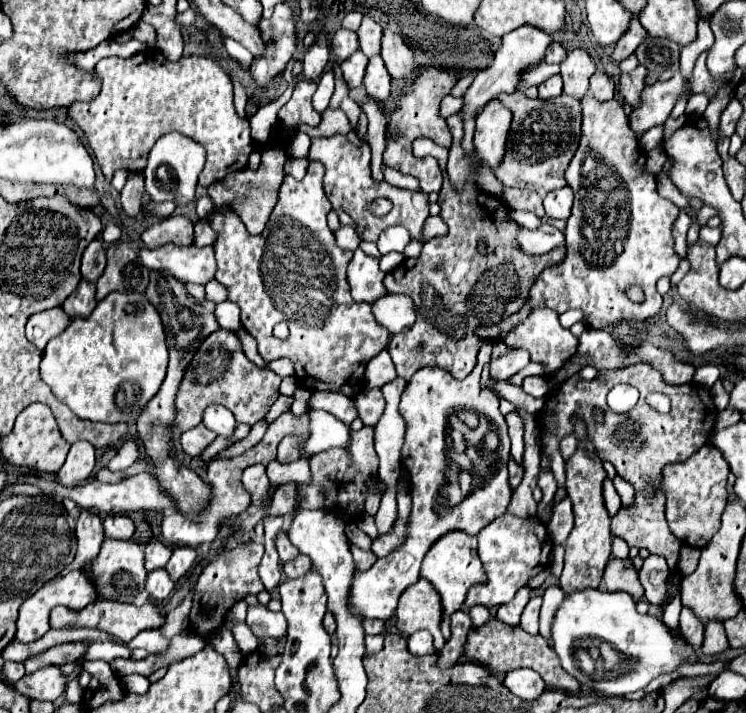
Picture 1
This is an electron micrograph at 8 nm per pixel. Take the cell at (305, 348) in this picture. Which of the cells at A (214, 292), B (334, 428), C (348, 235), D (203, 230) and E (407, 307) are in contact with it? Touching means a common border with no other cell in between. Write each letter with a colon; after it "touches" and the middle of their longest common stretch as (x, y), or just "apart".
A: touches (223, 287)
B: apart
C: touches (341, 246)
D: touches (214, 232)
E: touches (378, 322)

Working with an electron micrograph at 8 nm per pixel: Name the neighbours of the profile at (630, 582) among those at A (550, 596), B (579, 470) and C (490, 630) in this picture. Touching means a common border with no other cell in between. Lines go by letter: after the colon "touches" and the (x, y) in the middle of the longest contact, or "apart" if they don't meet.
A: apart
B: touches (604, 571)
C: apart

